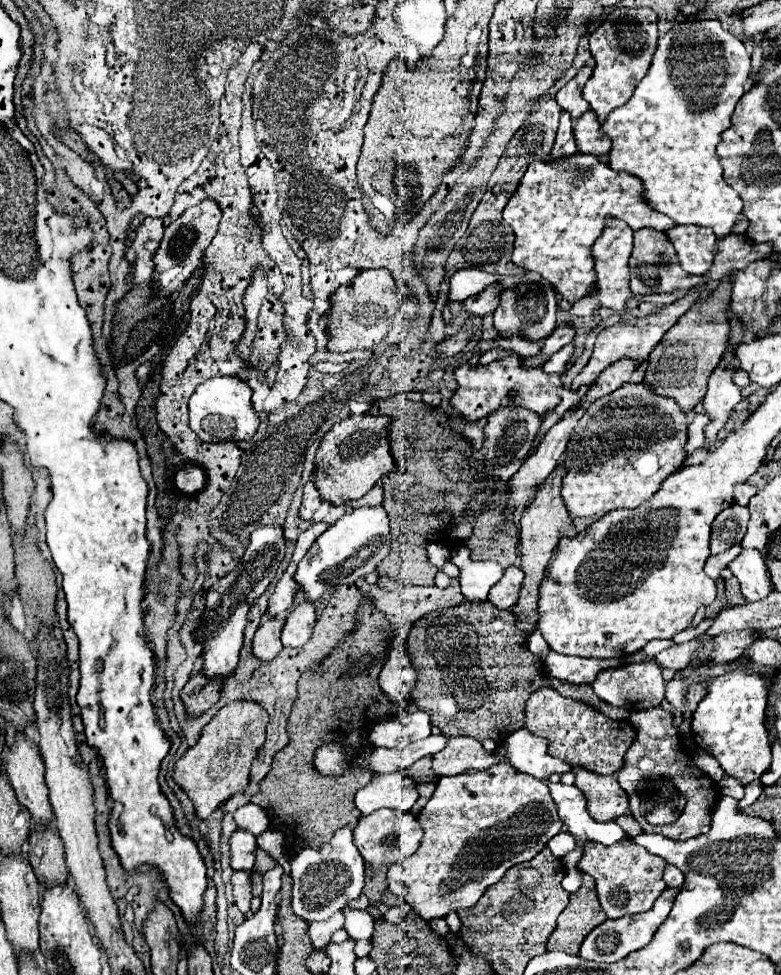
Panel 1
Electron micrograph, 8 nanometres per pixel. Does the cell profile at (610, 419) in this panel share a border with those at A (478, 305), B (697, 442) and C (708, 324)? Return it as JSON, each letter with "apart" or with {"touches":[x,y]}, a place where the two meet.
{"A":"apart","B":{"touches":[687,437]},"C":{"touches":[666,397]}}

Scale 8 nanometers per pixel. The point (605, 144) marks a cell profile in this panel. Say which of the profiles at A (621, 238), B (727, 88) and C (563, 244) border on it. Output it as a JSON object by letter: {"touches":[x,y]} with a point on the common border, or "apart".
{"A":"apart","B":{"touches":[609,137]},"C":{"touches":[588,153]}}

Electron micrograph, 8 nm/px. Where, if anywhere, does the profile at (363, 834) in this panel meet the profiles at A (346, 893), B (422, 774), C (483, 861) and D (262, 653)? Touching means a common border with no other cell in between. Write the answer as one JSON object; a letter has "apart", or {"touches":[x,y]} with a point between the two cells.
{"A":{"touches":[357,847]},"B":"apart","C":{"touches":[417,847]},"D":"apart"}

